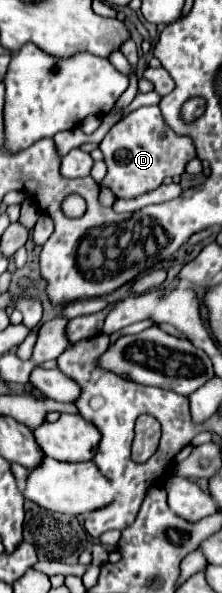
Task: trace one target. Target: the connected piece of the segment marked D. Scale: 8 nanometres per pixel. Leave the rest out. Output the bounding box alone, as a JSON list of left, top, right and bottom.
[99,106,195,198]

